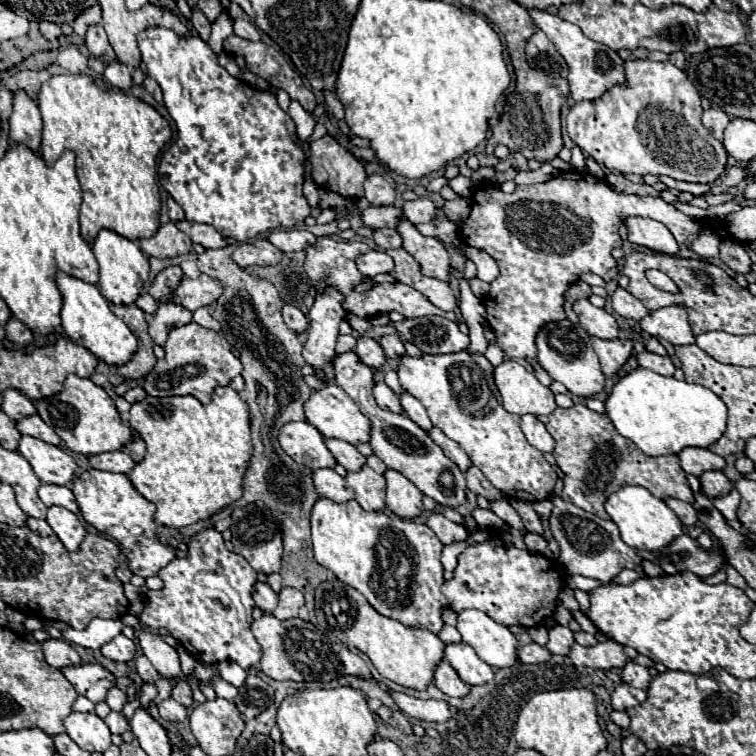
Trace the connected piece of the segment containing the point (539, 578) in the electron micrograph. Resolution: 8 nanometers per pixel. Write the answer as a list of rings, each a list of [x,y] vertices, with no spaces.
[[[493,531],[483,543],[467,545],[459,555],[455,577],[443,583],[443,593],[453,611],[479,609],[501,625],[537,627],[553,615],[557,607],[557,595],[565,585],[565,569],[545,555],[531,553],[529,549],[517,549],[505,543],[499,531]]]

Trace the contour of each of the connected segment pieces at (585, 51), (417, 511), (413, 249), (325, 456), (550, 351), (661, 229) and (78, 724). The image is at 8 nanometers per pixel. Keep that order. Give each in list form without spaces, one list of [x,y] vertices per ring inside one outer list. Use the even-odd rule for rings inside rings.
[[[529,9],[529,15],[531,15],[533,23],[537,25],[537,29],[541,29],[553,41],[557,51],[567,61],[567,65],[569,65],[569,77],[567,79],[569,79],[573,101],[599,99],[611,85],[625,81],[625,77],[623,77],[623,59],[613,49],[585,37],[577,25],[571,25],[569,21],[565,21],[557,15],[551,15],[551,13],[541,11],[541,9]]]
[[[387,469],[385,471],[387,479],[387,507],[403,519],[415,519],[421,515],[423,505],[421,505],[421,491],[399,471]]]
[[[401,219],[397,231],[403,239],[403,247],[417,259],[421,271],[429,277],[437,277],[441,281],[449,279],[449,253],[445,245],[433,237],[423,237],[415,225],[407,219]]]
[[[291,421],[285,423],[279,431],[281,449],[297,463],[319,469],[319,467],[335,467],[335,457],[325,447],[319,431],[307,421]]]
[[[563,319],[543,325],[537,333],[537,361],[555,381],[563,383],[573,395],[591,397],[603,391],[605,375],[601,371],[599,357],[591,347],[589,333],[579,323],[571,323],[569,319]]]
[[[627,217],[625,227],[629,229],[629,241],[641,247],[647,247],[657,253],[669,253],[675,255],[679,251],[675,237],[671,231],[649,217]]]
[[[73,711],[65,717],[67,735],[89,753],[105,753],[111,747],[111,731],[105,721],[95,713],[77,713]]]

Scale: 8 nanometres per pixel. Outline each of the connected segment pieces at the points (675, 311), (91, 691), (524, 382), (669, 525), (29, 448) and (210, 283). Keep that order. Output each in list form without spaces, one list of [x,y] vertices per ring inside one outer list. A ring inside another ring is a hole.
[[[663,307],[651,311],[639,321],[641,329],[653,337],[663,337],[673,345],[693,345],[695,337],[687,323],[687,313],[681,307]]]
[[[81,663],[63,667],[61,673],[69,679],[75,691],[93,703],[105,701],[111,687],[117,685],[117,677],[97,663]]]
[[[513,359],[503,361],[495,369],[495,383],[501,393],[503,407],[509,413],[515,415],[533,413],[541,417],[551,415],[557,409],[553,393],[537,381],[535,373],[527,371]]]
[[[625,485],[625,487],[621,487],[613,495],[609,495],[609,499],[605,501],[605,511],[609,513],[609,517],[619,527],[621,539],[629,547],[633,547],[633,549],[657,551],[657,549],[669,545],[675,537],[683,535],[683,523],[679,521],[679,517],[675,515],[675,511],[669,509],[665,505],[665,501],[657,499],[645,487],[637,487],[637,485]]]
[[[23,435],[19,441],[19,453],[31,463],[41,483],[67,485],[75,477],[75,459],[57,445],[49,445],[41,439]]]
[[[199,275],[197,279],[187,279],[185,277],[165,299],[157,301],[157,305],[175,303],[175,305],[181,305],[187,311],[195,313],[199,307],[215,303],[219,293],[221,293],[221,289],[219,289],[217,281],[207,277],[207,275]]]

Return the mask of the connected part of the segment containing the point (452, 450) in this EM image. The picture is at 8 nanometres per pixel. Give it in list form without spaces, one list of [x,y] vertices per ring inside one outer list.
[[[433,427],[427,435],[429,435],[429,437],[431,437],[431,439],[445,451],[445,455],[447,455],[451,461],[455,461],[455,463],[459,465],[461,471],[467,471],[467,467],[471,467],[471,459],[467,457],[467,453],[463,453],[463,449],[459,447],[459,443],[451,441],[441,429]]]

